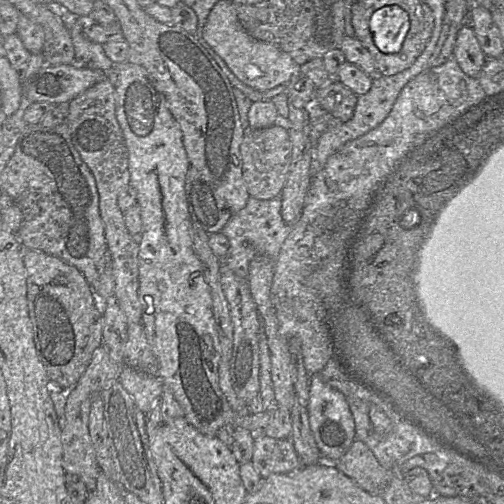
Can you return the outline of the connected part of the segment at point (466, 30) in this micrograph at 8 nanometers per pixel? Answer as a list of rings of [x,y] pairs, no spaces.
[[[465,23],[458,32],[453,49],[453,58],[466,75],[473,78],[479,77],[486,56],[469,23]]]

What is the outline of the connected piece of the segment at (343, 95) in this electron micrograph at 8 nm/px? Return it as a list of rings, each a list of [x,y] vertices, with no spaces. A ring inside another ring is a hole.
[[[338,80],[317,88],[315,104],[341,122],[351,119],[358,96]]]

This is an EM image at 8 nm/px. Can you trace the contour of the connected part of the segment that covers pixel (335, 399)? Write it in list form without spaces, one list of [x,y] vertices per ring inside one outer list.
[[[315,374],[310,376],[310,387],[309,387],[309,398],[306,404],[306,408],[308,411],[308,415],[309,415],[309,425],[310,425],[310,429],[312,431],[312,434],[314,436],[315,442],[317,444],[317,447],[320,451],[320,453],[322,454],[322,456],[324,458],[327,458],[328,460],[333,461],[333,465],[336,467],[336,462],[349,450],[349,448],[351,447],[351,445],[353,444],[353,442],[356,440],[355,439],[355,422],[353,419],[353,416],[351,414],[349,405],[345,399],[345,397],[342,395],[341,392],[337,391],[336,389],[328,386],[327,384],[325,384],[323,382],[323,380],[321,379],[320,374]]]

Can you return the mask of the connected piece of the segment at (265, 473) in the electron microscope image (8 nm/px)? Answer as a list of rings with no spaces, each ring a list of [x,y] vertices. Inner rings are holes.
[[[256,433],[251,463],[265,479],[272,474],[288,474],[303,466],[290,438],[275,439]]]

